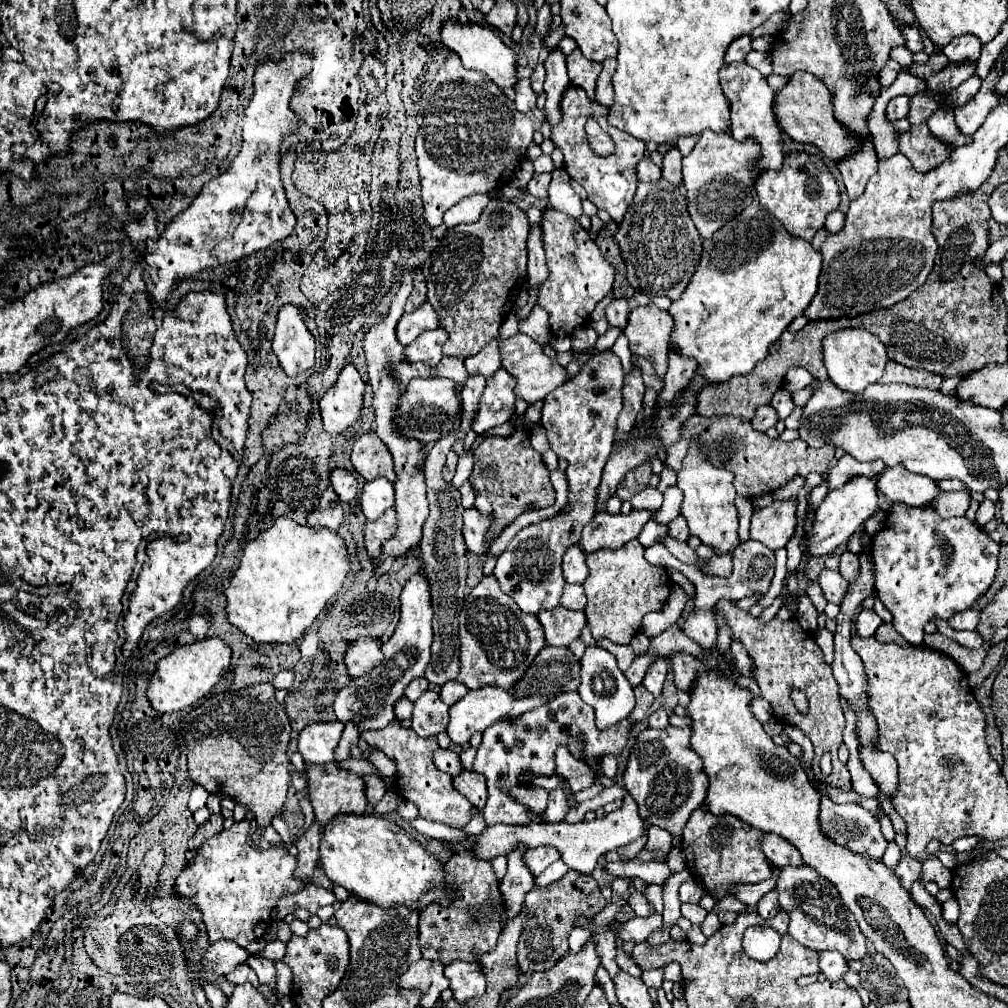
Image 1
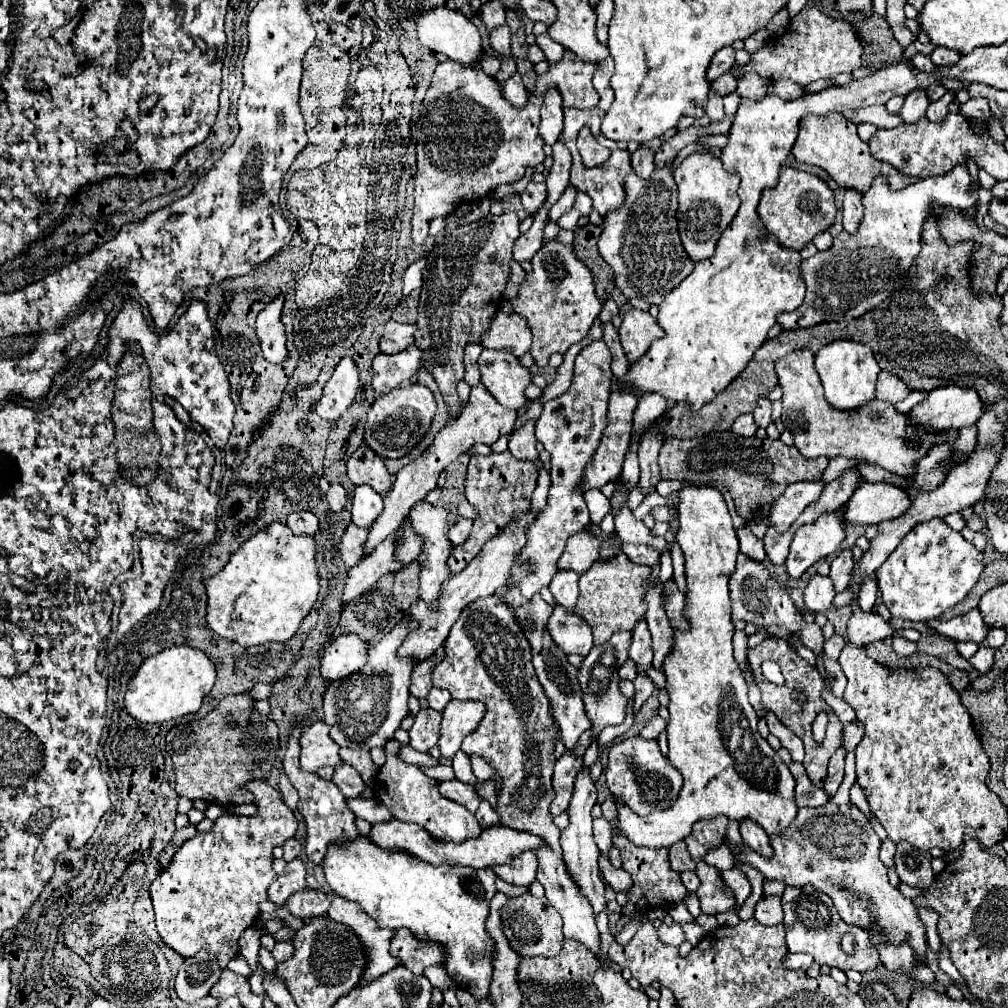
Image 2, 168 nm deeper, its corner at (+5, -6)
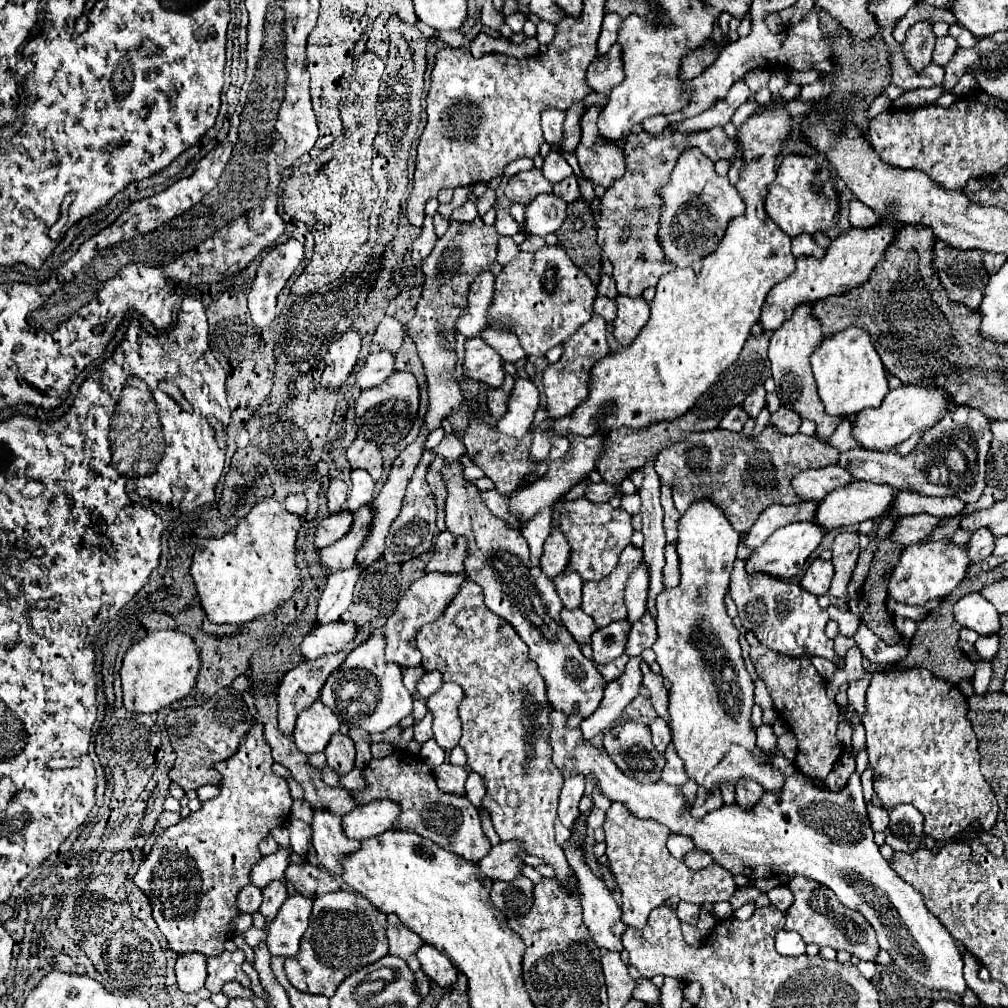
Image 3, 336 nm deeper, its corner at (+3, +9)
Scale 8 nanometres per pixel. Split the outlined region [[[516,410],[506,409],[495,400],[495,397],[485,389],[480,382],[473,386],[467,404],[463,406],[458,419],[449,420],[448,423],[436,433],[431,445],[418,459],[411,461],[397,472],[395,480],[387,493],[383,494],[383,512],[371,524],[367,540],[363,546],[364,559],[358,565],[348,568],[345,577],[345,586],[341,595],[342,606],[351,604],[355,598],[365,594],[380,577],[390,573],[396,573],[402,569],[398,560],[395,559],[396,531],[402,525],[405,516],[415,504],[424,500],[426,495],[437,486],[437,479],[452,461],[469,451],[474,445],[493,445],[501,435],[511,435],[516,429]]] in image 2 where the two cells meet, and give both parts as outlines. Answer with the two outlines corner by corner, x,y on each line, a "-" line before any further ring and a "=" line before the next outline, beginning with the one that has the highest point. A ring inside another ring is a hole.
480,382
473,386
467,404
463,406
462,413
458,419
449,420
448,423
436,433
431,445
418,459
411,461
397,472
395,480
387,493
383,494
383,512
371,524
367,540
363,546
365,555
370,555
384,539
391,536
402,525
405,516
415,504
424,500
426,495
437,486
437,479
452,461
469,451
474,445
493,445
501,435
511,435
516,429
516,410
506,409
495,400
495,397
485,389
=
393,532
370,555
365,555
362,562
348,568
341,595
342,606
351,604
355,598
365,594
372,586
375,586
380,577
402,569
399,561
394,557
395,552
396,532

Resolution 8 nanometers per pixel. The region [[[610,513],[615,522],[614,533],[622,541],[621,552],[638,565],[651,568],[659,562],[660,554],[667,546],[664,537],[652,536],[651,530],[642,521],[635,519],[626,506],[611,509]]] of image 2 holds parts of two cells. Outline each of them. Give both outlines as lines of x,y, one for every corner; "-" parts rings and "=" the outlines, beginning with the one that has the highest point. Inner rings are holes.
626,506
611,509
610,513
613,515
613,521
615,522
614,533
622,543
651,546
652,550
660,553
666,550
667,543
664,537
652,536
651,530
642,521
635,519
631,510
=
622,543
621,552
627,555
630,561
638,563
638,565
649,566
650,568
659,562
660,552
652,550
651,546
643,546
643,544

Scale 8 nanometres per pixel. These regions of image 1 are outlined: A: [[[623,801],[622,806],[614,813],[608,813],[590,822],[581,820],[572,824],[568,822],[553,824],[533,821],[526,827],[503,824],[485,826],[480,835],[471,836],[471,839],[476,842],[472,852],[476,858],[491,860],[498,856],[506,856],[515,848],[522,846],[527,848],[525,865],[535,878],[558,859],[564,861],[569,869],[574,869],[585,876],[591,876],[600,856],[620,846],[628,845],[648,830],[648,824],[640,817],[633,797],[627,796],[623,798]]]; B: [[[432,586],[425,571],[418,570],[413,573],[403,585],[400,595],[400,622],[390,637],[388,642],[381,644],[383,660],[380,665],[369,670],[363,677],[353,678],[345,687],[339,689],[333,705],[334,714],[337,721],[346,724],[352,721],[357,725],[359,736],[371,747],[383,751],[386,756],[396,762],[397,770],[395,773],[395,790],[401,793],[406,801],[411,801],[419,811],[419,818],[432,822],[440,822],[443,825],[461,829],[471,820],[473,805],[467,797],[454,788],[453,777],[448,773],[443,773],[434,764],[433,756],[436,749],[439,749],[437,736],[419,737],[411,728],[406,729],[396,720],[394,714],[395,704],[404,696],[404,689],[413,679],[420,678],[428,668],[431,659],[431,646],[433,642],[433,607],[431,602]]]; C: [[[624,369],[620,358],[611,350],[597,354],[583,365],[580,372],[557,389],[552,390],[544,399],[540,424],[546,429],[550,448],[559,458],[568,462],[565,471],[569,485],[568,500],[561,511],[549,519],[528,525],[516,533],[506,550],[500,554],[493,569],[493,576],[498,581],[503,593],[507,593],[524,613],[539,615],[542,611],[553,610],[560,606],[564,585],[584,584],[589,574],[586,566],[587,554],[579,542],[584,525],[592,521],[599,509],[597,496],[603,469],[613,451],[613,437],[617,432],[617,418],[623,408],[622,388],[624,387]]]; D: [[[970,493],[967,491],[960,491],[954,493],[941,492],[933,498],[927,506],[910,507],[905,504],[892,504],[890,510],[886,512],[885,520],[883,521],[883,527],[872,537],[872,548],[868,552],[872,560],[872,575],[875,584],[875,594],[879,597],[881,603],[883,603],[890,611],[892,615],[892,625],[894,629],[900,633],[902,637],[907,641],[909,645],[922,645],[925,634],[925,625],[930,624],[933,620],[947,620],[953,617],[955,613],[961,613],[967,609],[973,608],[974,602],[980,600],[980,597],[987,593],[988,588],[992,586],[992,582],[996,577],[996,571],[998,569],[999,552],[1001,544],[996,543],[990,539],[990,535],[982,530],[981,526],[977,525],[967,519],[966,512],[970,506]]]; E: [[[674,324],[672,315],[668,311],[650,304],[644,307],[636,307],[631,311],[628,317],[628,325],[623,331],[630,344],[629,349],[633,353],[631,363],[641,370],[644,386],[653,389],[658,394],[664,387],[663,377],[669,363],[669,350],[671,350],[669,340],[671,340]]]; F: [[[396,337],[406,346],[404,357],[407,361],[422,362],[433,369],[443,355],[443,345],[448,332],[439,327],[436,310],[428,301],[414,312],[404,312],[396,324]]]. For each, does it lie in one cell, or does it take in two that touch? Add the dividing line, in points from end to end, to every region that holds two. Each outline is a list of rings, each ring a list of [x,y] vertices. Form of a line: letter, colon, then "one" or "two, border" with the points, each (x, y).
A: two, border (527, 848), (548, 844), (559, 853), (561, 858)
B: two, border (395, 720), (392, 720), (382, 728), (365, 729), (359, 732)
C: two, border (578, 543), (572, 544), (562, 555), (560, 565), (562, 574), (567, 581)
D: two, border (928, 504), (942, 517), (964, 517)
E: two, border (633, 356), (643, 356), (651, 364), (655, 372), (662, 377)
F: two, border (438, 326), (422, 332), (406, 346)

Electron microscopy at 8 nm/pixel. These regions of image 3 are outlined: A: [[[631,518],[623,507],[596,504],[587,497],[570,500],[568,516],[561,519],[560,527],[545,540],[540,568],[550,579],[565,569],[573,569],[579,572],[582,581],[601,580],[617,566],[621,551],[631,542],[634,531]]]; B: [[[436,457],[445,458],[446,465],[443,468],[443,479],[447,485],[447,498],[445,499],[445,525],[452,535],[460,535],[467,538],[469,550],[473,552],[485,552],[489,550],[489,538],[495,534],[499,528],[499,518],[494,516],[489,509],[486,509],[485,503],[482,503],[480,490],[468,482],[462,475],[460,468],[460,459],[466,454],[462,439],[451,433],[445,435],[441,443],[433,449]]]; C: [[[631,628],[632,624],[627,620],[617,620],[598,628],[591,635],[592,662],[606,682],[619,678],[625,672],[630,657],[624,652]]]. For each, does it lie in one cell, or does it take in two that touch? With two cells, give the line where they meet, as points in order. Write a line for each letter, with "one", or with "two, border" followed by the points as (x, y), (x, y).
A: two, border (559, 528), (567, 538), (571, 549), (570, 559), (565, 566), (566, 568)
B: one
C: two, border (624, 653), (611, 662), (598, 668)

